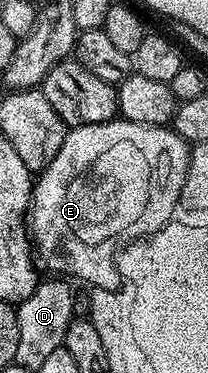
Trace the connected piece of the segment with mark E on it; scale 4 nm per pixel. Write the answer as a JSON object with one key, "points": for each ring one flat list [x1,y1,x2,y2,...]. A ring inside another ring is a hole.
{"points":[[115,119,104,123,73,126,67,132,60,151,56,151,50,166,37,174,32,185,28,210,28,232,32,238,32,248,37,260,43,266,46,264,54,272,51,274,65,275,70,279,79,277,80,280,87,281,88,284,95,285,98,289,114,289,117,285,121,286,123,279,118,273,115,259,96,257,94,261,92,257,88,257,92,253,90,245,94,243,98,245,100,237,104,237,102,227,112,225,112,219,116,219,114,213,124,211,124,209,134,209,136,205,148,205,152,211,150,215,154,219,162,219,164,223,164,217,156,217,156,213,160,215,160,207,156,211,152,203,154,199,152,193,156,193,156,185,162,185,156,181,168,181,170,179,168,171,182,169,187,173,191,152,191,146,187,141,179,133,175,133,173,128,165,125,145,125]]}

